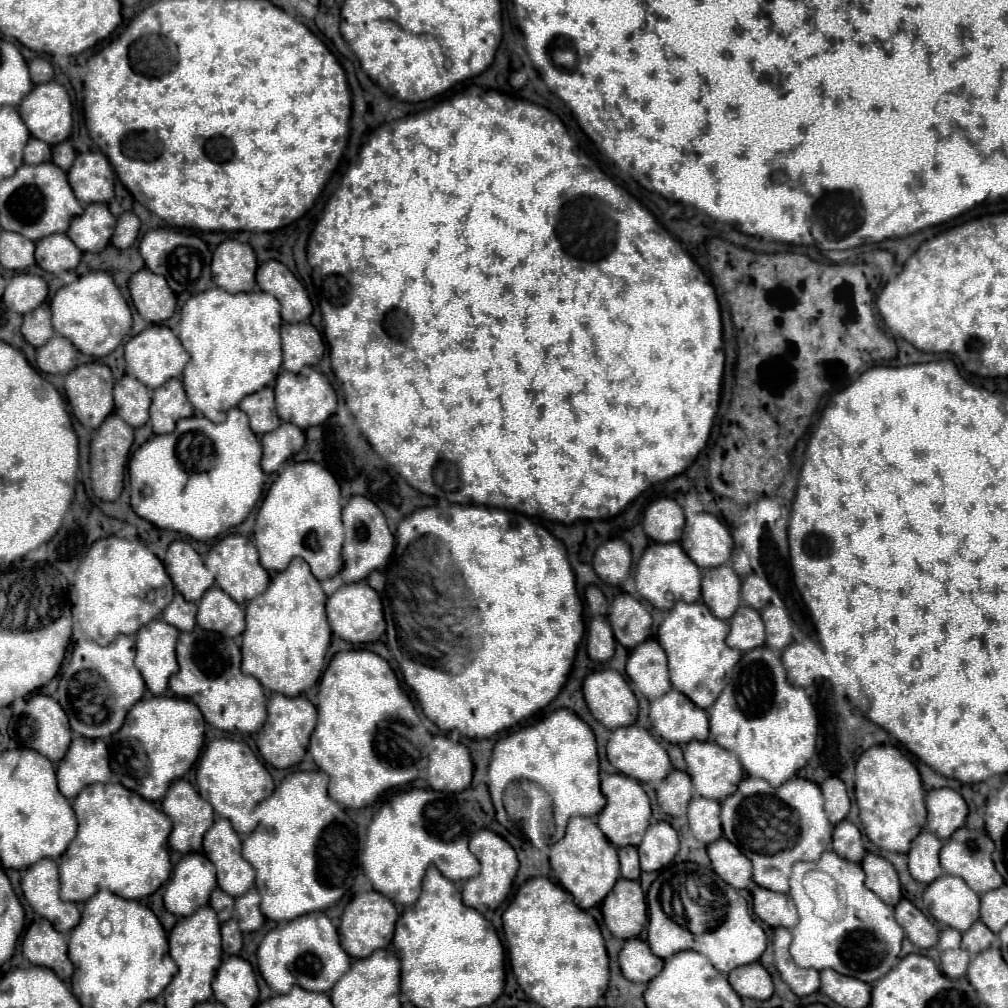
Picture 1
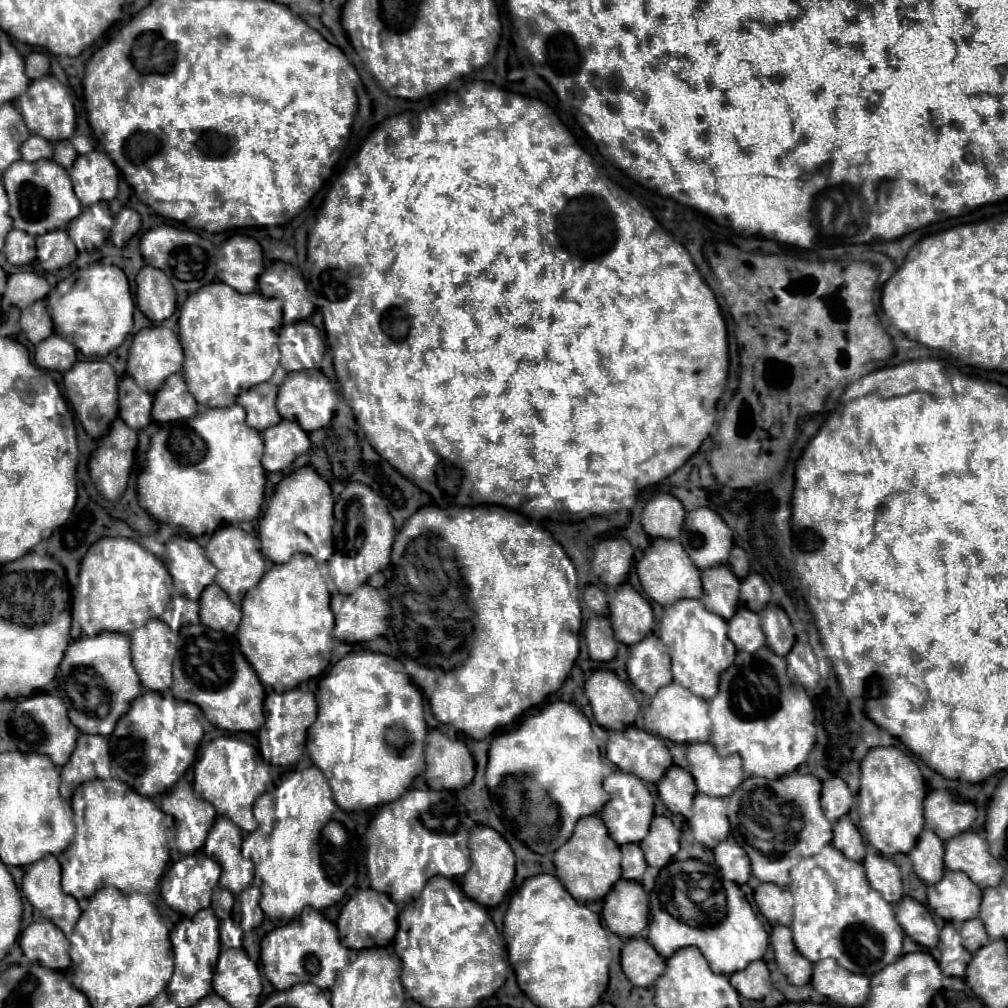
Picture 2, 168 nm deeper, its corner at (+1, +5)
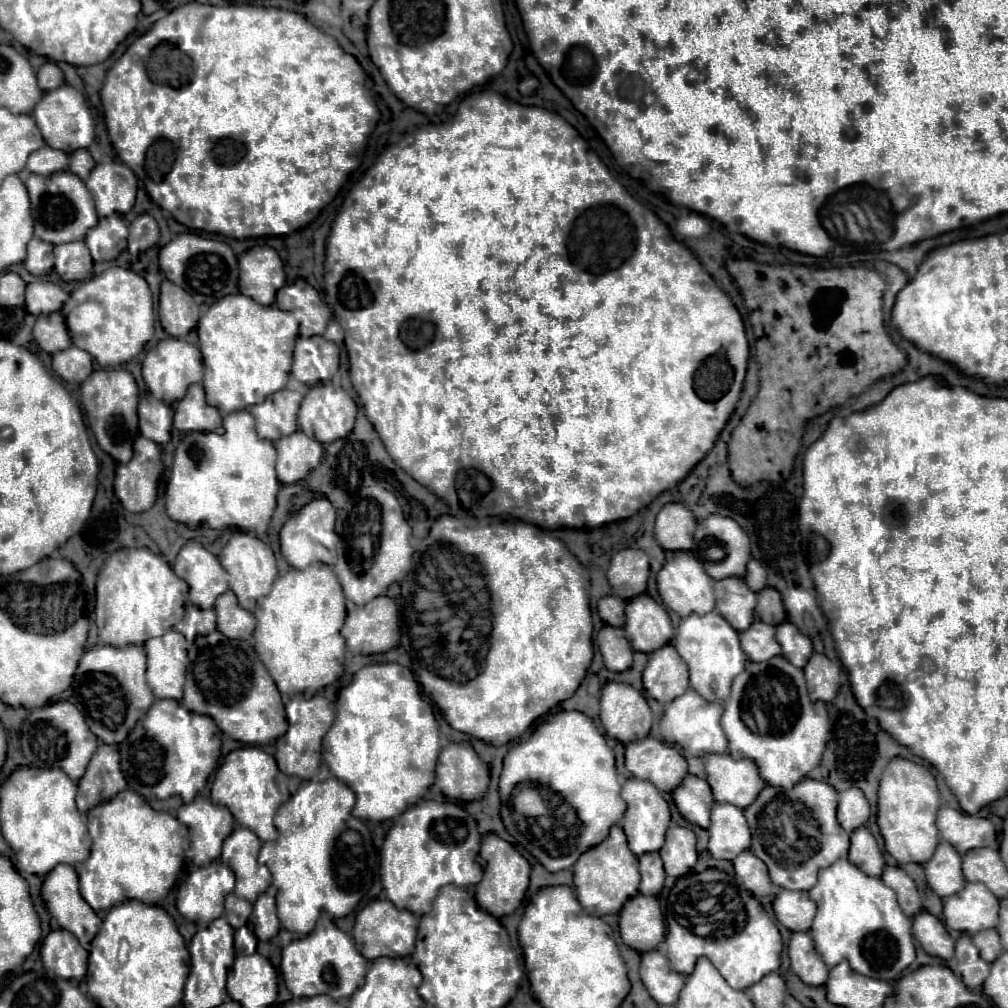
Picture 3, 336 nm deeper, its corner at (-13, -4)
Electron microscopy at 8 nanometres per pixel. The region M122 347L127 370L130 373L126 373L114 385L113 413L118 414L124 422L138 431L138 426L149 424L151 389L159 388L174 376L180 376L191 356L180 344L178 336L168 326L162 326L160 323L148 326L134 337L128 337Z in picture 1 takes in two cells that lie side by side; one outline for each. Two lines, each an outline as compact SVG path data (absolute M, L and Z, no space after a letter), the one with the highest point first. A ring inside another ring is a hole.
M160 323L148 326L134 337L128 337L122 347L128 372L149 389L159 388L170 378L180 376L191 357L180 344L178 336Z
M126 373L119 381L117 381L113 388L114 398L114 411L113 413L118 414L124 422L130 424L136 431L139 430L138 426L148 426L149 424L149 409L151 406L151 389L147 388L130 373Z

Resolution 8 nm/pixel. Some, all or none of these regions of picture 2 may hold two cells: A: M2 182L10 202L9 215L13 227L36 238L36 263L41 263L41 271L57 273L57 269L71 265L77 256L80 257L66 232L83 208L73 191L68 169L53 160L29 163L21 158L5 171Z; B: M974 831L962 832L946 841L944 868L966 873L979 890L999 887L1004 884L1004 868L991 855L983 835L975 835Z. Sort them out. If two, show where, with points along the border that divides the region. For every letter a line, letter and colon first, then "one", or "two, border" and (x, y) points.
A: two, border (65, 230), (51, 230), (40, 234), (36, 238)
B: one

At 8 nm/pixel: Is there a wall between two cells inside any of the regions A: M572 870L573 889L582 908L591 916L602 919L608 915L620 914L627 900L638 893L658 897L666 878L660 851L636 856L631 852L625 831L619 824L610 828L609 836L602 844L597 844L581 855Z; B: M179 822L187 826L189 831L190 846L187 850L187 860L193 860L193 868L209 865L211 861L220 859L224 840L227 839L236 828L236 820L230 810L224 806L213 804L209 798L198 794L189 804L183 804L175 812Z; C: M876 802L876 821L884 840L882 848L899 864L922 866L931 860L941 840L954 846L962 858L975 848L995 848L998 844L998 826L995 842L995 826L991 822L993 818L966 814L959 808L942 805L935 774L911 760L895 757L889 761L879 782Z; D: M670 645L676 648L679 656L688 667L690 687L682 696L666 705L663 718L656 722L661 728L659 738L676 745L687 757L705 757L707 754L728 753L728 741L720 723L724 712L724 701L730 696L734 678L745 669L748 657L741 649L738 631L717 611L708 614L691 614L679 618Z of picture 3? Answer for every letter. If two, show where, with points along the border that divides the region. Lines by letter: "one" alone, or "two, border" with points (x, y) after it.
A: two, border (638, 856), (639, 874), (639, 892)
B: one
C: two, border (941, 804), (935, 816), (935, 824), (941, 839)
D: two, border (690, 686), (705, 699), (722, 702)

